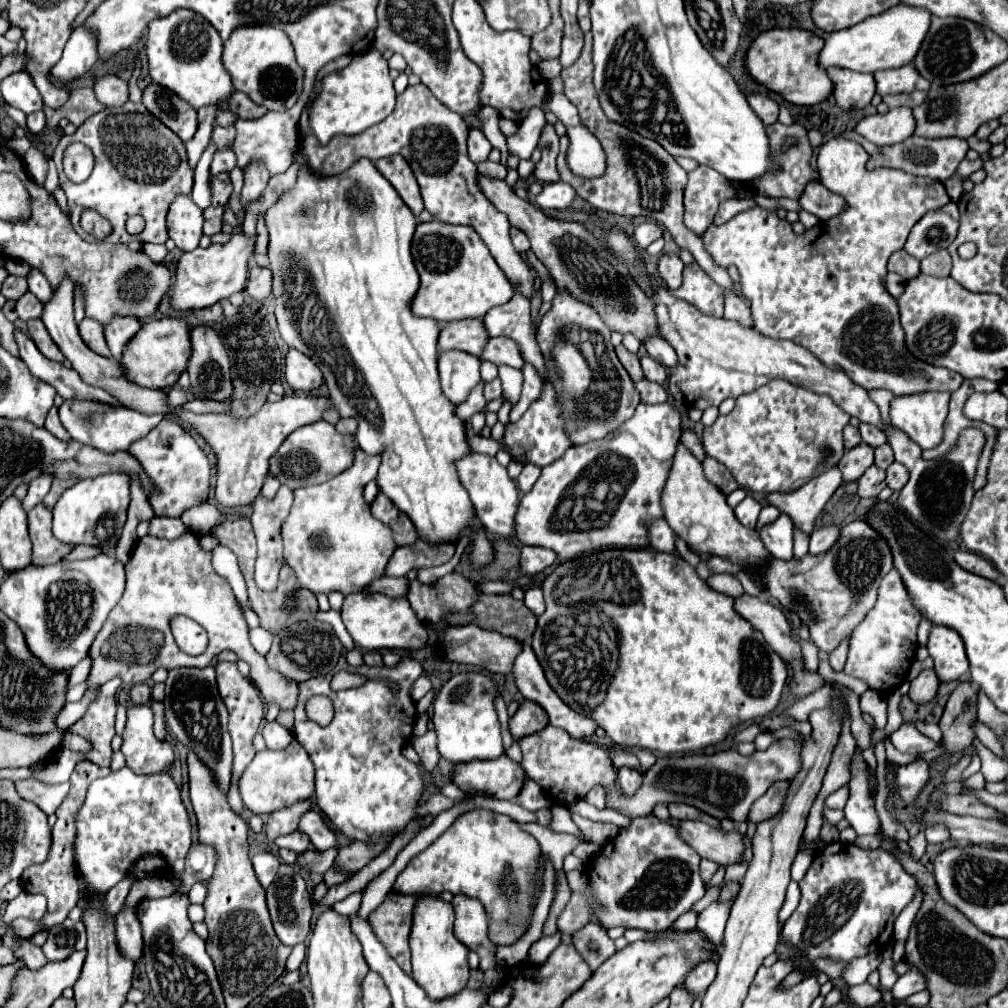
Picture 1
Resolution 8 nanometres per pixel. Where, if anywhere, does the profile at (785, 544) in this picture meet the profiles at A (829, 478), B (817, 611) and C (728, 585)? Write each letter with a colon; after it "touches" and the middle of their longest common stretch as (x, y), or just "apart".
A: touches (789, 517)
B: touches (782, 559)
C: apart

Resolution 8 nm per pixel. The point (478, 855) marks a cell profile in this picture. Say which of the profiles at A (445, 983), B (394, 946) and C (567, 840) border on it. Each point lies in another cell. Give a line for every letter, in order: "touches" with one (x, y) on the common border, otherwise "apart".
A: touches (427, 893)
B: touches (404, 894)
C: touches (533, 837)

